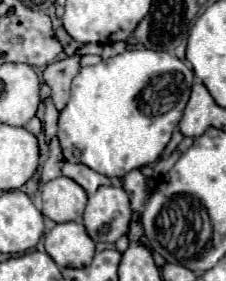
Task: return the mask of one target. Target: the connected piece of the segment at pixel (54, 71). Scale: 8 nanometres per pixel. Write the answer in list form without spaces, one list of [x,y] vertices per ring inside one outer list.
[[[82,45],[76,49],[76,53],[72,57],[66,57],[62,61],[54,61],[44,69],[44,81],[46,85],[52,89],[50,97],[56,105],[58,111],[64,109],[64,105],[70,99],[70,83],[76,77],[76,73],[80,71],[80,59],[82,55],[88,53],[100,53],[102,55],[102,47],[100,45]]]

